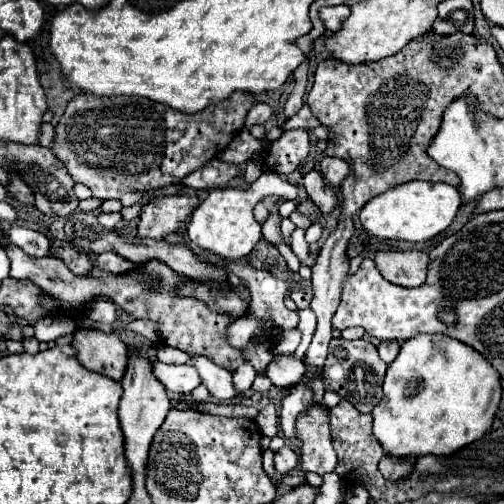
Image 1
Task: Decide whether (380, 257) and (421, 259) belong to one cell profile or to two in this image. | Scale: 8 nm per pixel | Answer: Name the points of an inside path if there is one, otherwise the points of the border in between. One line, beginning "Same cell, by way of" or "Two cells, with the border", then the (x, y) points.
Same cell, by way of (403, 260)

